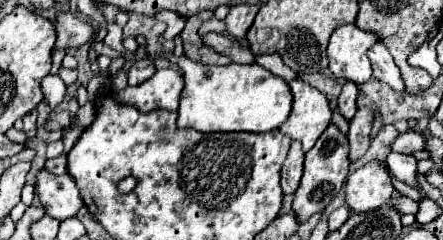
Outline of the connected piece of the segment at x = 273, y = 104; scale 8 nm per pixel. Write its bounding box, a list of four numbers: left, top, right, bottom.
[145,53,292,132]

